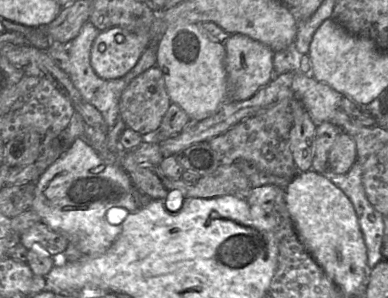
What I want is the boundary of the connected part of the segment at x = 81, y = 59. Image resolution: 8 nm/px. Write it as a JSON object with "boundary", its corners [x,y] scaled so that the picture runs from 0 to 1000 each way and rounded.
{"boundary":[[[224,70],[204,114],[183,138],[180,171],[178,171],[178,232],[170,242],[191,289],[209,312],[214,329],[237,349],[268,393],[278,433],[289,430],[302,403],[307,383],[307,349],[309,329],[322,302],[322,295],[335,282],[335,275],[351,262],[356,252],[381,235],[384,228],[402,218],[405,201],[405,164],[407,144],[394,144],[381,154],[351,218],[317,258],[286,268],[271,268],[258,262],[242,238],[235,218],[235,164],[242,144],[242,134],[258,111],[258,101],[242,87],[232,70]]]}

